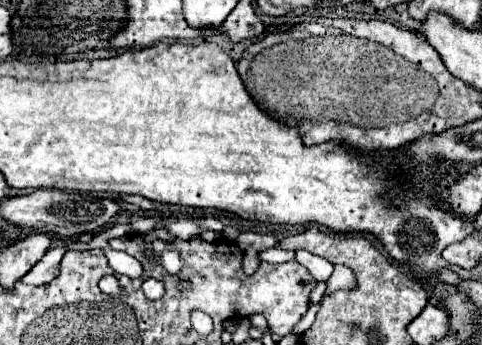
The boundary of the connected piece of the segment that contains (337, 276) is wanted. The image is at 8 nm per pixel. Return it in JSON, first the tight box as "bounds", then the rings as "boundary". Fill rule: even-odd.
{"bounds":[324,264,356,297],"boundary":[[[341,264],[334,265],[334,271],[328,279],[327,288],[324,297],[331,292],[345,289],[352,290],[356,287],[356,278],[353,272],[346,266]]]}

